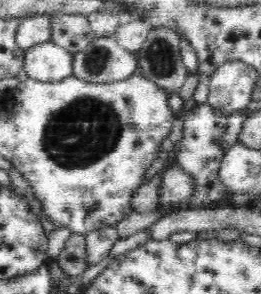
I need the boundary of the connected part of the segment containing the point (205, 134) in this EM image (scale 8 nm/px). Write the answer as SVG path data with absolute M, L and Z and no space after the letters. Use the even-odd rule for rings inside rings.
M206 101L197 103L192 111L179 117L184 122L184 129L182 129L182 139L177 142L174 149L176 157L173 163L170 162L169 167L180 167L194 178L194 190L196 191L185 201L185 207L190 210L204 209L212 205L220 205L220 203L223 203L224 207L236 207L243 202L235 199L234 194L230 194L219 177L220 164L225 155L225 151L220 147L220 139L226 131L229 116L225 118L220 112L215 112Z

